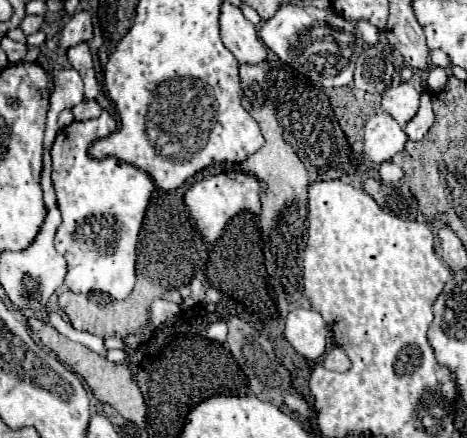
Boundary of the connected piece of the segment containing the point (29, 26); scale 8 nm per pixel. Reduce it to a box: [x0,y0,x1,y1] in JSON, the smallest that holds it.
[20,16,44,36]

